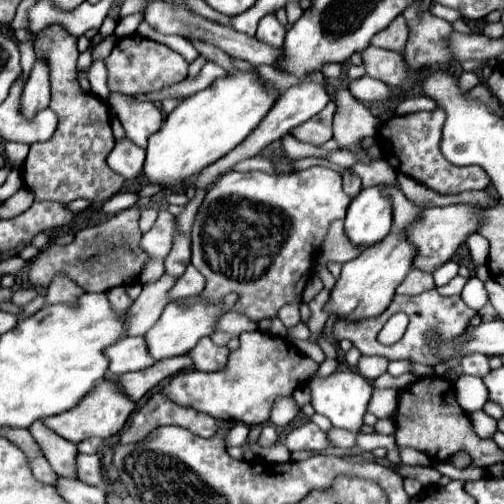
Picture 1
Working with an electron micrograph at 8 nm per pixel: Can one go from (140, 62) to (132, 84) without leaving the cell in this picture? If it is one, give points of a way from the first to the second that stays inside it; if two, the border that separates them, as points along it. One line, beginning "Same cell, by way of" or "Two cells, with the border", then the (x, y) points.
Same cell, by way of (127, 80)

